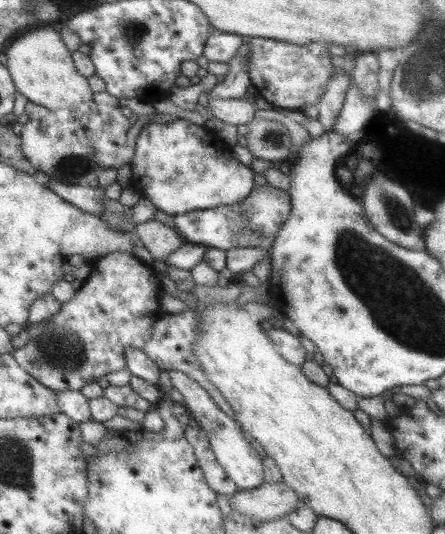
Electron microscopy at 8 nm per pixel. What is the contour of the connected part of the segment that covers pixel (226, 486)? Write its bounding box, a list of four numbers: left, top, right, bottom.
[183,425,238,496]

